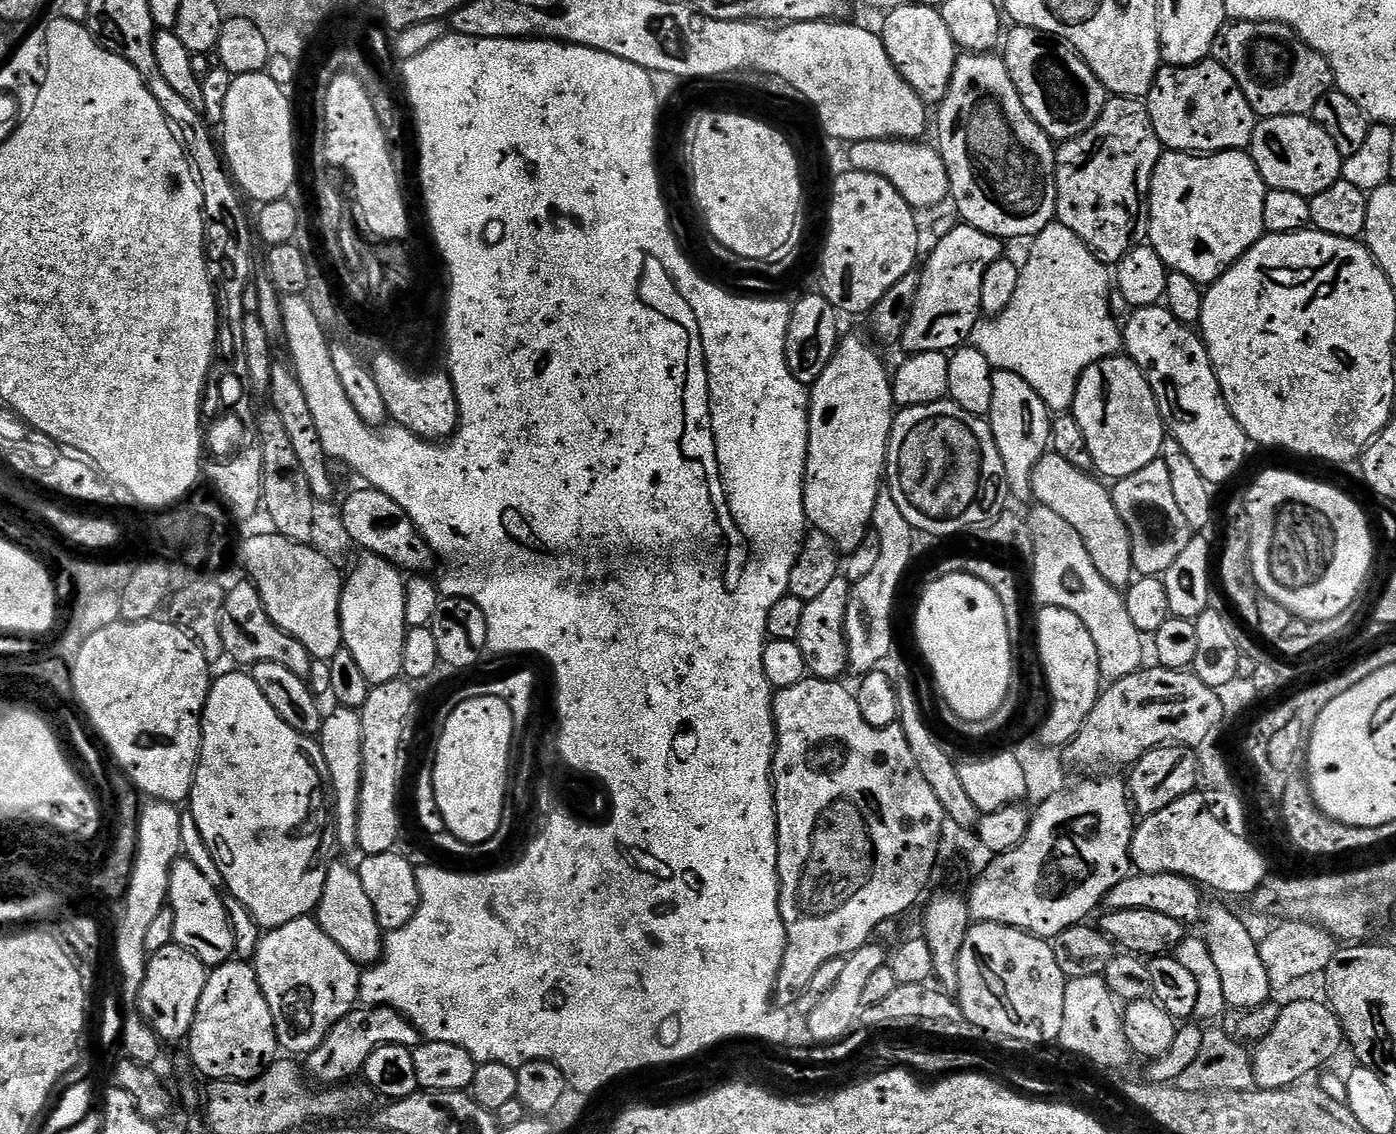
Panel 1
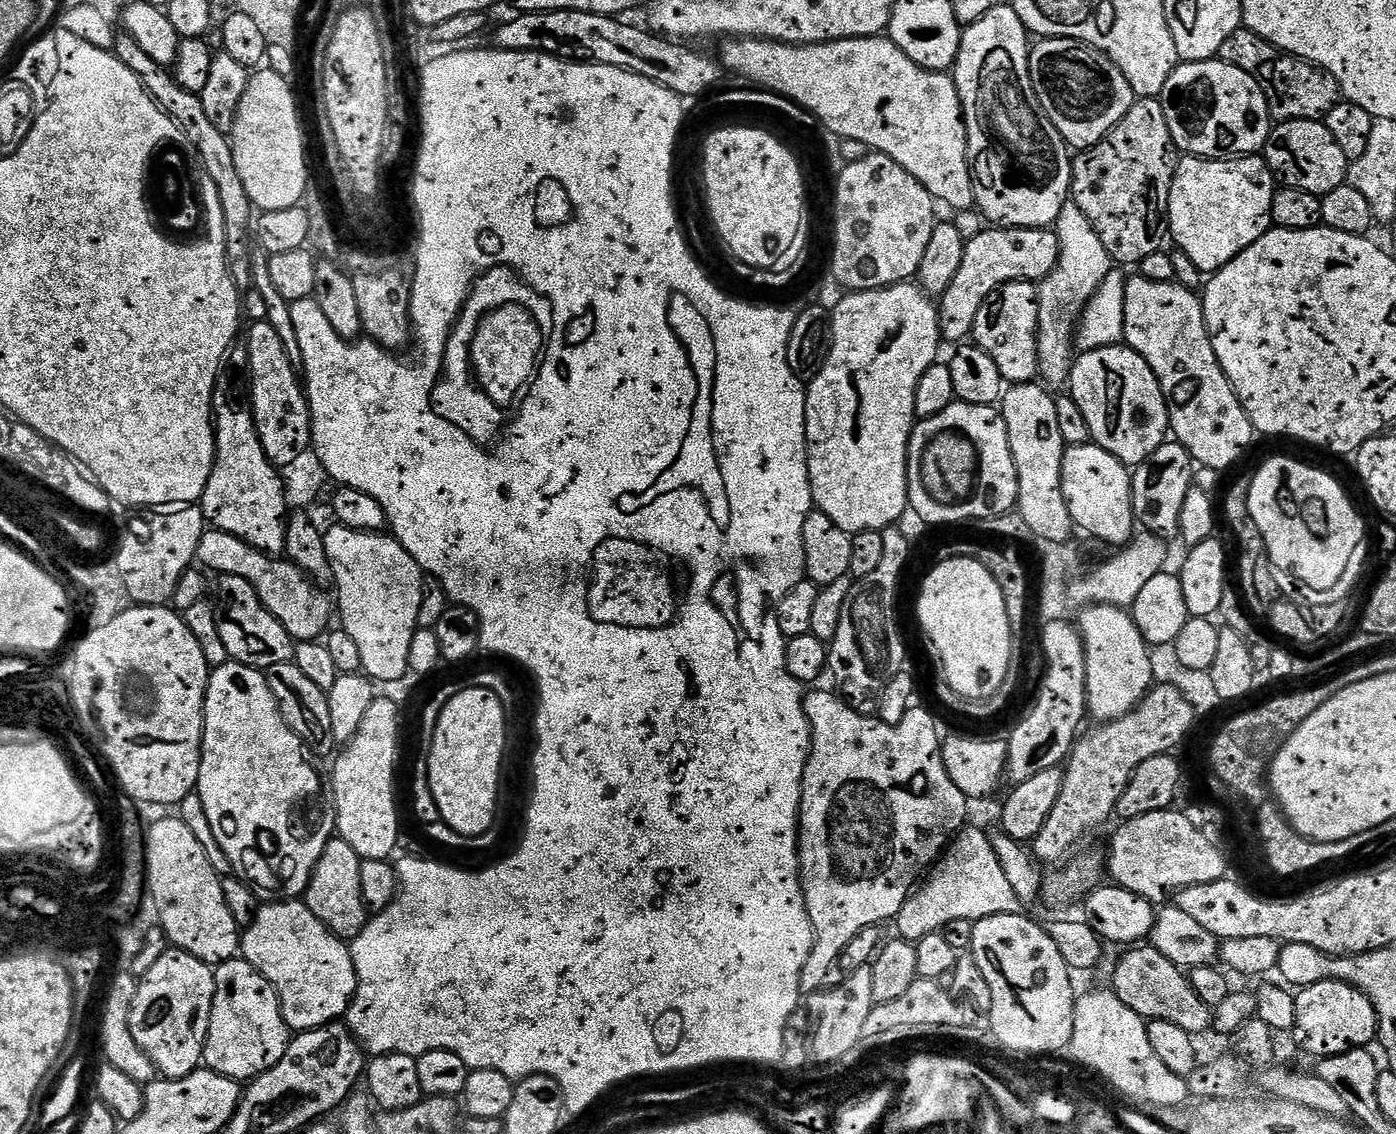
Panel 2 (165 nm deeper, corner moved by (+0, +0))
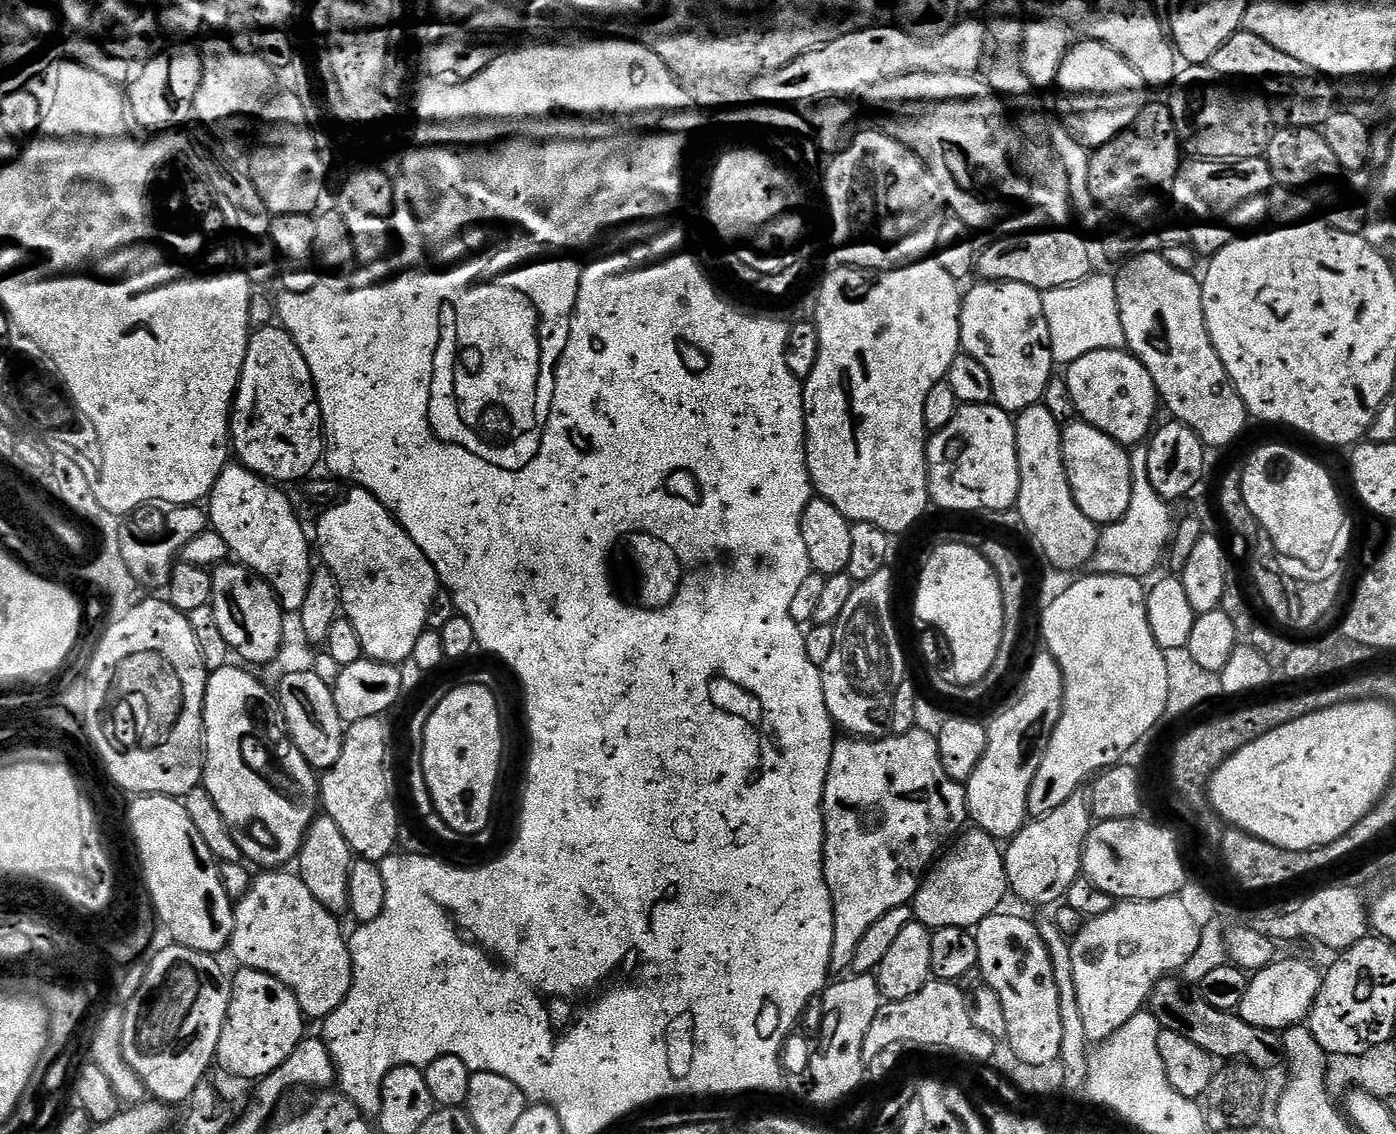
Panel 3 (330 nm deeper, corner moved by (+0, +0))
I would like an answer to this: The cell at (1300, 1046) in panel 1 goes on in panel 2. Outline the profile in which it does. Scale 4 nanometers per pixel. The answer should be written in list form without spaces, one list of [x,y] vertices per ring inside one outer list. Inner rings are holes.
[[[1317,980],[1301,988],[1304,989],[1295,993],[1296,1024],[1291,1030],[1291,1035],[1296,1036],[1302,1051],[1309,1052],[1313,1058],[1336,1056],[1355,1048],[1367,1049],[1377,1039],[1376,1012],[1366,994],[1359,992],[1355,986],[1341,980]]]

